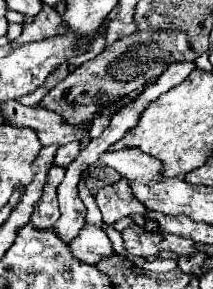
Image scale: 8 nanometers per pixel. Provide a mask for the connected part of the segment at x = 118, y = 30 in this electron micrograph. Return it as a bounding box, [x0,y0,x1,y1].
[105,18,135,46]

